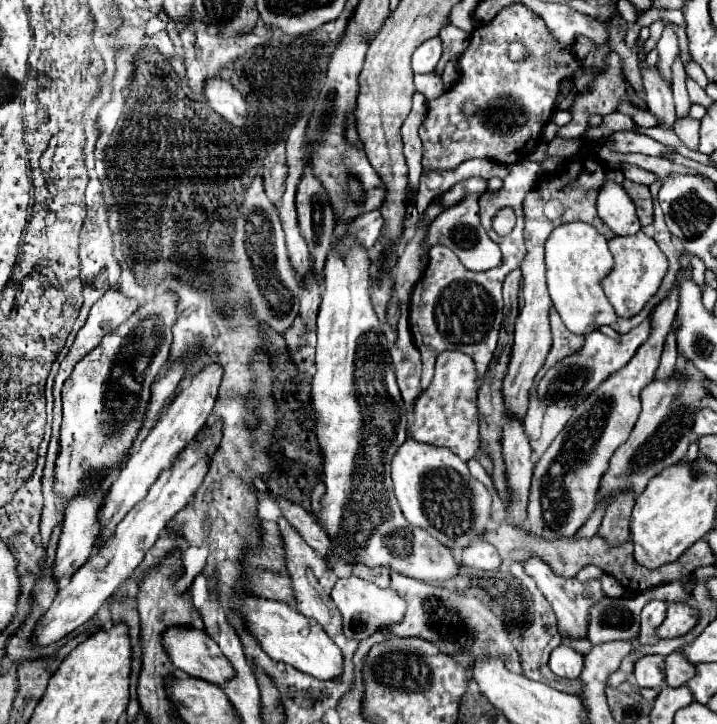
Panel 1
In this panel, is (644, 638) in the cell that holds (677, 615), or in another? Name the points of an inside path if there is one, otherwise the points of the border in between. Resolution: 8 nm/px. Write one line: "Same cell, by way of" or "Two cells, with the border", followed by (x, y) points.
Two cells, with the border (660, 638), (656, 634), (656, 630), (660, 628), (660, 626), (665, 622), (668, 611), (668, 604)

